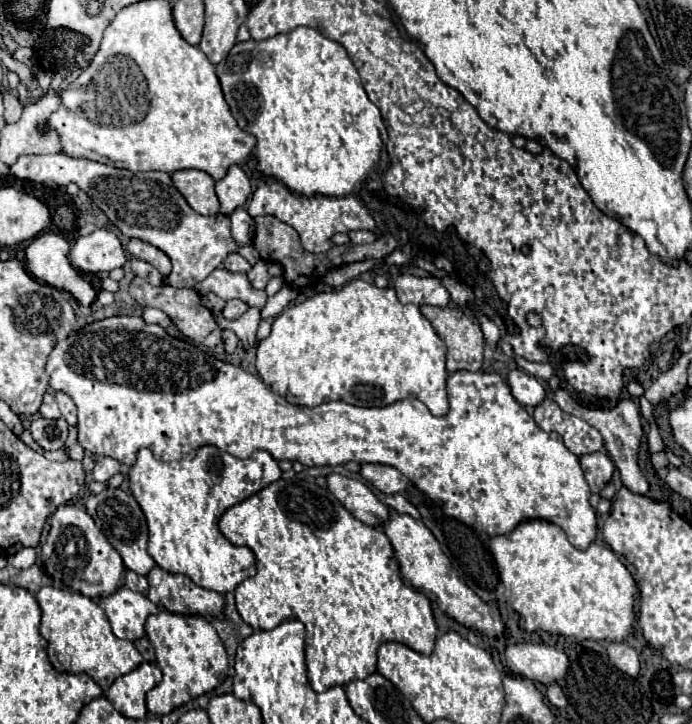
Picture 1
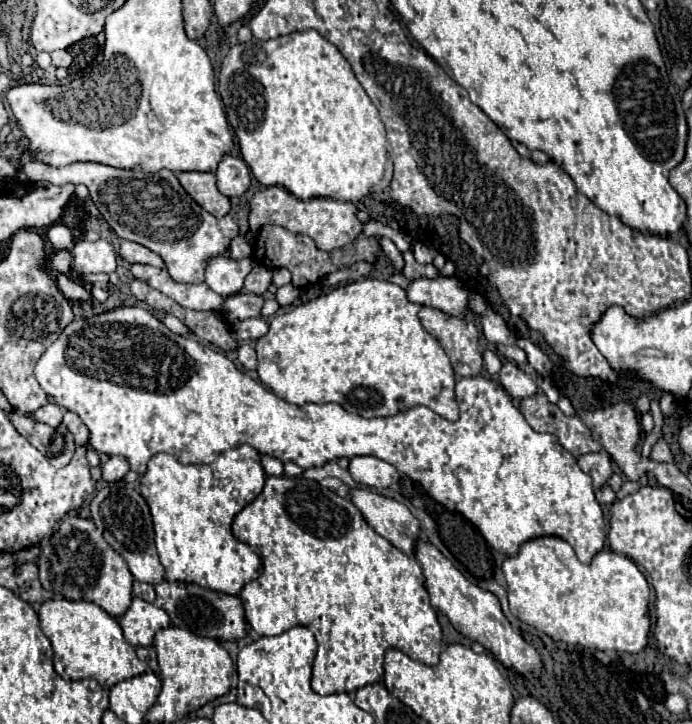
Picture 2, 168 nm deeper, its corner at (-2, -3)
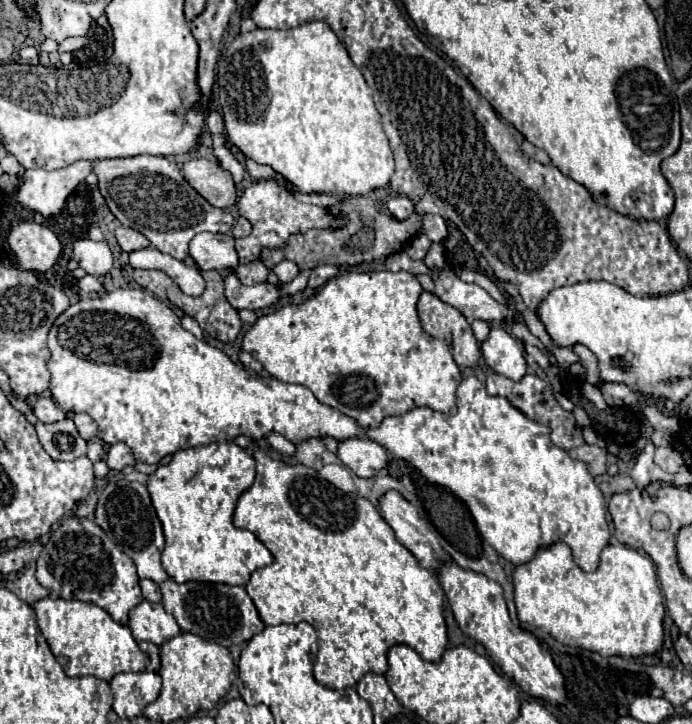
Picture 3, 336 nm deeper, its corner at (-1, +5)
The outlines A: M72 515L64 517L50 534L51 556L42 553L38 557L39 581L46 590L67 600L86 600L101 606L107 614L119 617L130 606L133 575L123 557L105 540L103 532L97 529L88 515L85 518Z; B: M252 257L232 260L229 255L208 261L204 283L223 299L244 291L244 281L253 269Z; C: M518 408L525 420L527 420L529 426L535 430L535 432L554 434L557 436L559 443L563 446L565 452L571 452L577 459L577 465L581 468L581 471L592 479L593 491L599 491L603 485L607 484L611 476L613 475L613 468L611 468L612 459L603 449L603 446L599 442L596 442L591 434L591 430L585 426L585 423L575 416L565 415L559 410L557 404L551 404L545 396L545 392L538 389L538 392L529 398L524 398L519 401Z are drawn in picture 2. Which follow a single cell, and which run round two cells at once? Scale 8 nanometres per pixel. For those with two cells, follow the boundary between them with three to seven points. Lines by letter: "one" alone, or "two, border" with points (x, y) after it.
A: one
B: one
C: two, border (603, 450), (585, 453), (576, 458)

